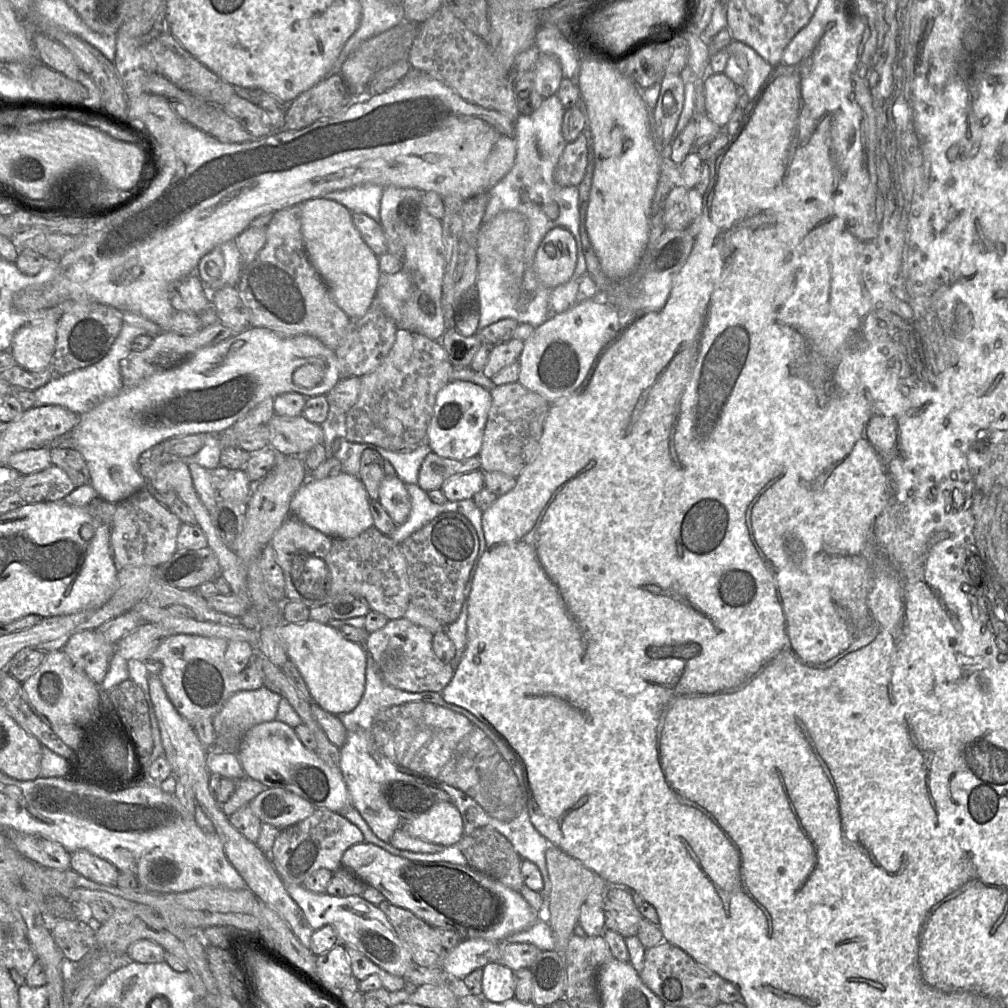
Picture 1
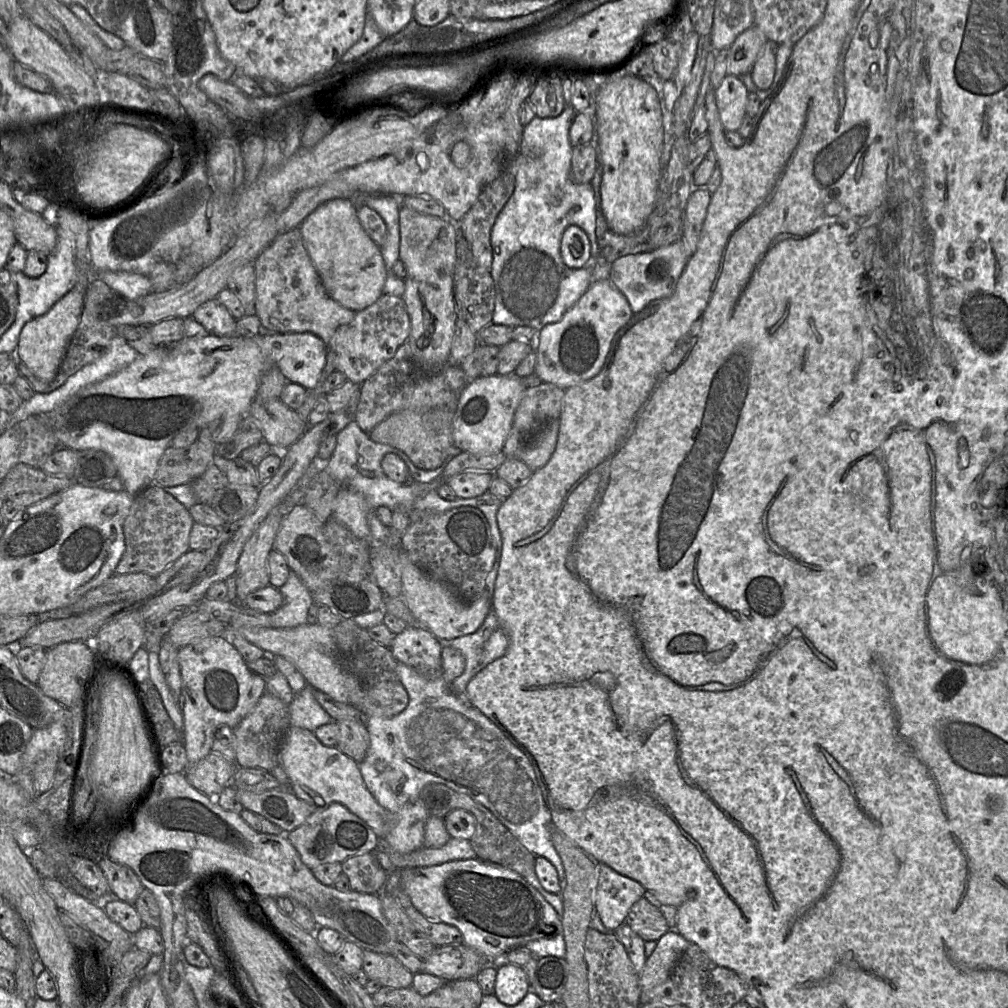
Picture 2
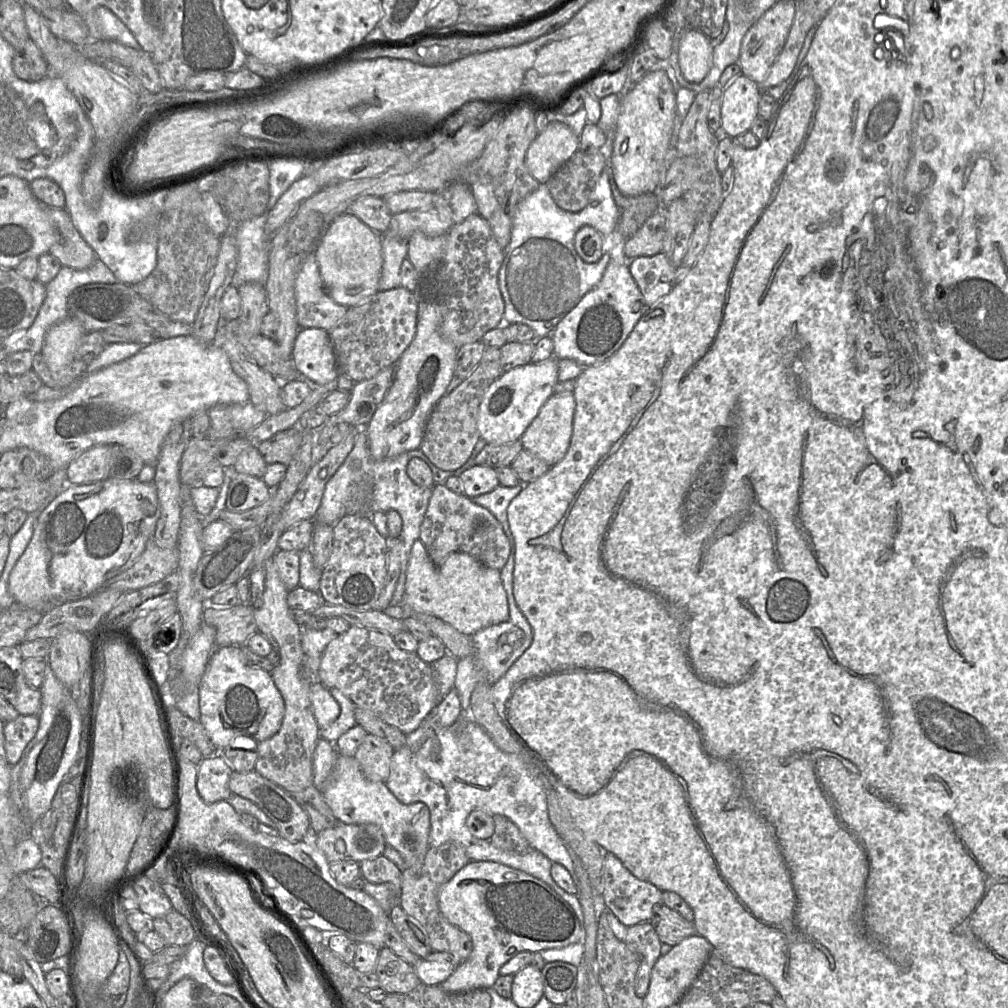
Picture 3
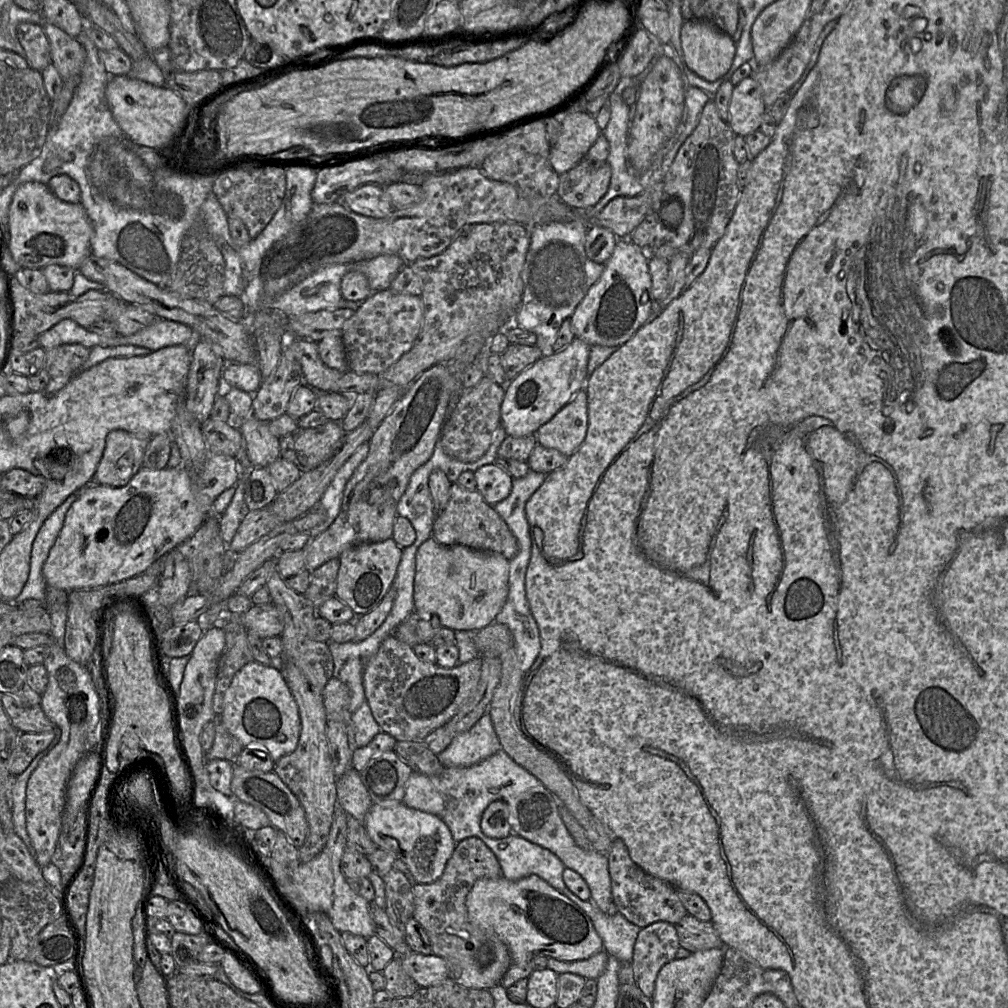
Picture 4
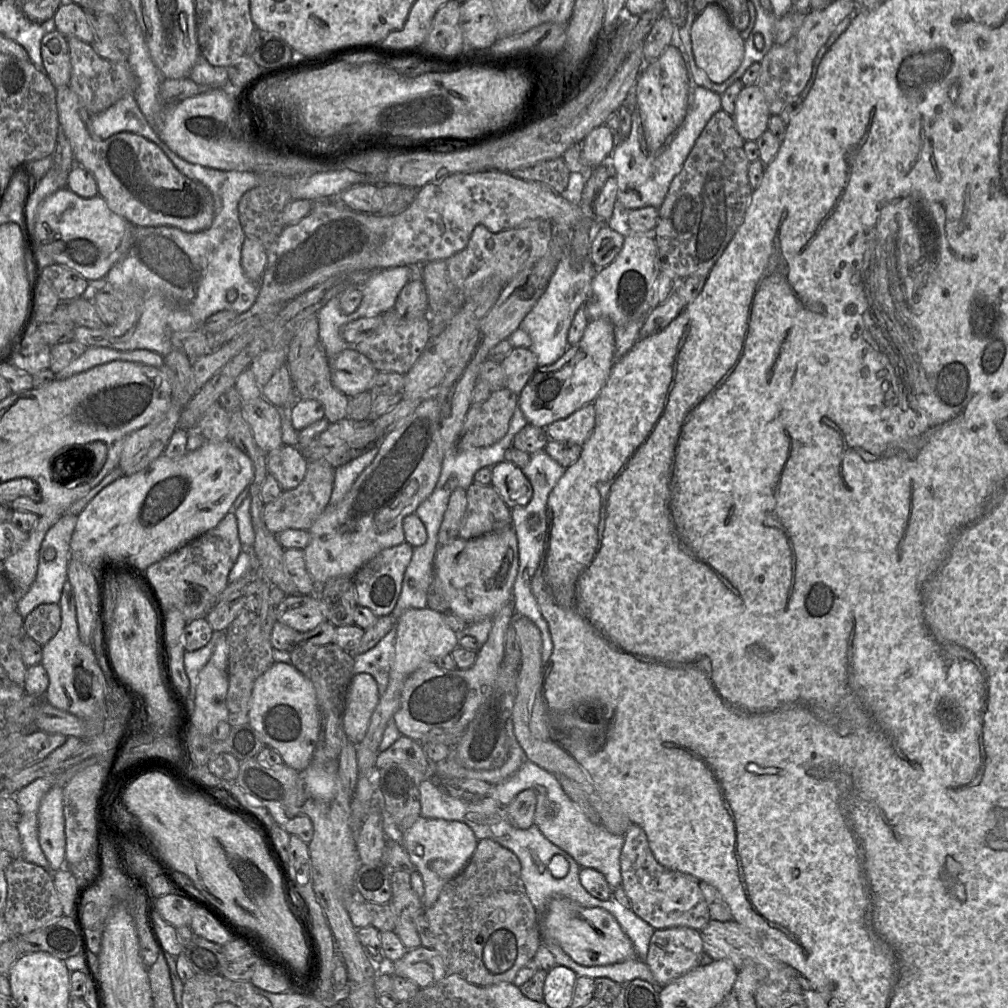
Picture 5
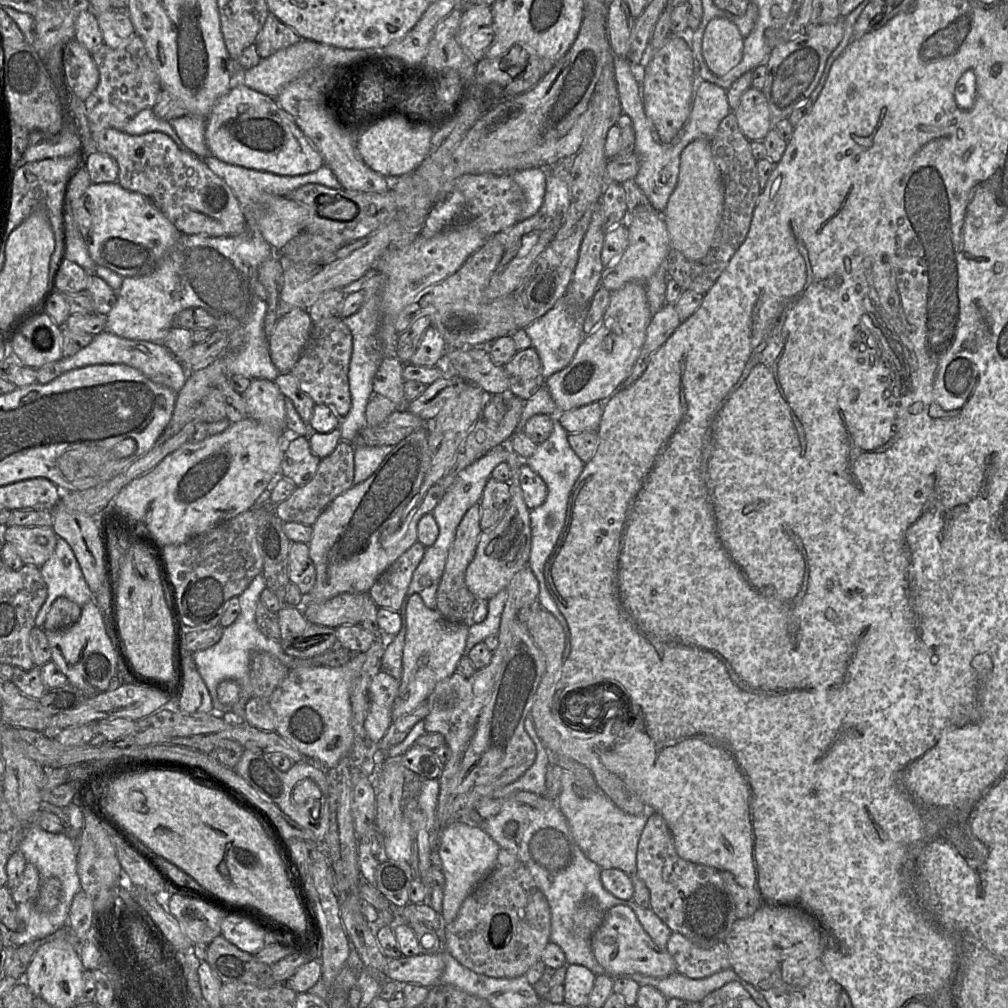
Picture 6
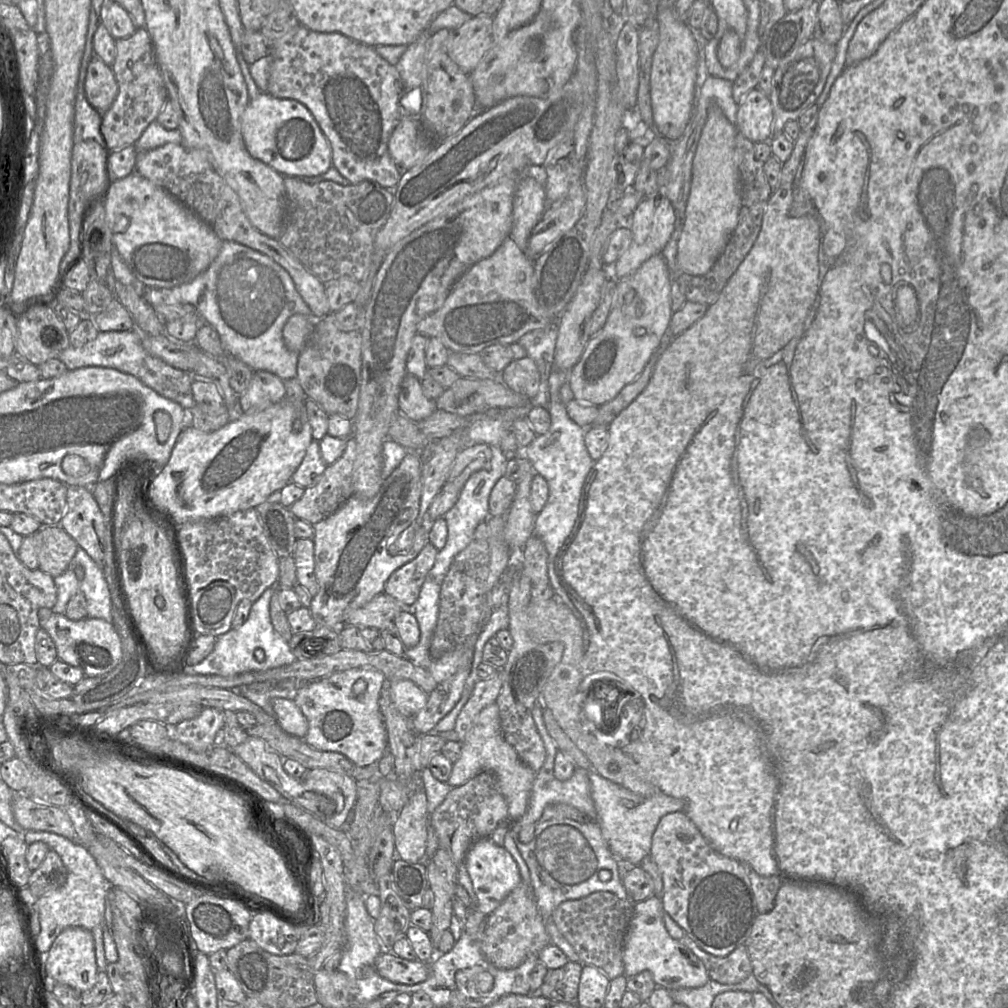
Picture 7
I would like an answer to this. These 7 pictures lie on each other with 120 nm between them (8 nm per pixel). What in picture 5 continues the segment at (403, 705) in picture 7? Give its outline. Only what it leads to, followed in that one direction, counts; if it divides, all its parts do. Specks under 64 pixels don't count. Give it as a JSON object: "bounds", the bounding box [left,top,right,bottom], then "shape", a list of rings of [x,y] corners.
{"bounds":[343,674,381,744],"shape":[[[355,674],[344,696],[343,729],[353,744],[360,743],[369,728],[381,695],[373,676]]]}

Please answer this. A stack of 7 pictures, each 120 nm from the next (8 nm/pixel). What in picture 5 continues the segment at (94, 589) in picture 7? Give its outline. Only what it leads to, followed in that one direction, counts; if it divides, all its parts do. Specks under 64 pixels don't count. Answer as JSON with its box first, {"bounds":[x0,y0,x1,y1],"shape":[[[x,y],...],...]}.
{"bounds":[18,513,77,617],"shape":[[[64,513],[46,532],[38,554],[36,577],[26,594],[18,601],[18,611],[26,617],[33,609],[44,603],[58,604],[62,590],[67,582],[68,566],[73,559],[70,540],[77,521],[77,516]]]}

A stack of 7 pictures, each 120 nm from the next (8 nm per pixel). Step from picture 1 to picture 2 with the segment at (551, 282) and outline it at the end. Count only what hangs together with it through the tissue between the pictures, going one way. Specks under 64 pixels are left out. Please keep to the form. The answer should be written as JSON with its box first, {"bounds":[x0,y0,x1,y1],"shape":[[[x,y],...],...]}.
{"bounds":[560,225,592,267],"shape":[[[574,225],[567,227],[561,238],[560,254],[568,267],[584,267],[592,257],[590,239],[585,231]]]}

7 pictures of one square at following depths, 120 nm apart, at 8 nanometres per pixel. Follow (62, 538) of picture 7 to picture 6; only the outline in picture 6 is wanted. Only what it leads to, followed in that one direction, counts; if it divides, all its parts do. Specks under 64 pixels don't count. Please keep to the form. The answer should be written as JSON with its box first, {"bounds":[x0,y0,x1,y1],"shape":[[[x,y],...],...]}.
{"bounds":[4,525,58,567],"shape":[[[9,525],[4,534],[5,543],[14,547],[22,561],[37,567],[42,566],[51,557],[58,538],[51,526]]]}

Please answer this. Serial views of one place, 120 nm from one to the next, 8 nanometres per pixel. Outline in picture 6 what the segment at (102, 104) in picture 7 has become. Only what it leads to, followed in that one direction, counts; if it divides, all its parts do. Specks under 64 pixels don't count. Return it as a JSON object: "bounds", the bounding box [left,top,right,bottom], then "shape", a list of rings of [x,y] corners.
{"bounds":[62,39,99,101],"shape":[[[75,39],[64,45],[62,70],[66,87],[80,101],[85,101],[96,89],[99,70],[91,53]]]}

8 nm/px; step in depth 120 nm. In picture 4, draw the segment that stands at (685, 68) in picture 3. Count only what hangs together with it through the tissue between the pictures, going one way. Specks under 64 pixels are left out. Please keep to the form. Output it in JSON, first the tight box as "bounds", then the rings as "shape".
{"bounds":[681,21,736,82],"shape":[[[685,21],[681,29],[685,66],[700,78],[714,82],[727,74],[736,42],[708,21]]]}

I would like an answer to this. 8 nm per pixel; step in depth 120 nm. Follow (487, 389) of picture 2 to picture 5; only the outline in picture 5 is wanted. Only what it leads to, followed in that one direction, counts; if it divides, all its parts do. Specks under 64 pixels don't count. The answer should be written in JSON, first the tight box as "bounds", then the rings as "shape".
{"bounds":[518,318,616,428],"shape":[[[606,318],[592,320],[580,341],[570,346],[561,358],[551,365],[537,367],[518,395],[518,407],[529,424],[546,428],[550,423],[568,417],[583,405],[594,402],[616,361],[615,329]]]}

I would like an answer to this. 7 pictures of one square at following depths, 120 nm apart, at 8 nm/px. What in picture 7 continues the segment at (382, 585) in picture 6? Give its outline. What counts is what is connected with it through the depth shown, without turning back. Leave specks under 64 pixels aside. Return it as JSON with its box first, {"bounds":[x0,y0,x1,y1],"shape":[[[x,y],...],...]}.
{"bounds":[384,543,438,606],"shape":[[[427,543],[420,553],[394,571],[384,586],[384,594],[411,606],[419,598],[419,593],[427,575],[432,569],[438,550]]]}

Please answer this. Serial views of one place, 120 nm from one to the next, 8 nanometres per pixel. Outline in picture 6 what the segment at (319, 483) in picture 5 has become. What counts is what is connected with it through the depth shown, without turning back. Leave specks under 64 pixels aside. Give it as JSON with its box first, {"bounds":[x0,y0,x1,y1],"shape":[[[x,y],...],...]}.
{"bounds":[273,440,355,525],"shape":[[[341,440],[336,449],[325,458],[320,459],[313,479],[304,486],[296,488],[284,501],[273,507],[275,514],[284,522],[298,522],[313,525],[319,515],[340,494],[354,485],[355,446],[349,441]]]}

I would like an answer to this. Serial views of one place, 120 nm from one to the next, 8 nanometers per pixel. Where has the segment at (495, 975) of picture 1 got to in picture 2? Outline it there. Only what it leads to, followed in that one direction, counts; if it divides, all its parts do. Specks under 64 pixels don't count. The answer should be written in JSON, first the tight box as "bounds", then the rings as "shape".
{"bounds":[494,965,531,1006],"shape":[[[503,965],[496,969],[494,995],[503,1004],[514,1006],[530,991],[531,985],[522,967]]]}

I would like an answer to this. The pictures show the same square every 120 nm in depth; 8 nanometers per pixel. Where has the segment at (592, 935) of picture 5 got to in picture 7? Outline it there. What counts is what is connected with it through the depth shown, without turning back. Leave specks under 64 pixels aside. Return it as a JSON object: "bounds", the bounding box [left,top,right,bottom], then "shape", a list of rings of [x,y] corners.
{"bounds":[623,896,711,990],"shape":[[[659,896],[635,903],[623,945],[624,976],[628,978],[648,971],[659,987],[669,990],[704,986],[711,980],[704,964],[690,949],[669,935],[664,924],[664,913]]]}

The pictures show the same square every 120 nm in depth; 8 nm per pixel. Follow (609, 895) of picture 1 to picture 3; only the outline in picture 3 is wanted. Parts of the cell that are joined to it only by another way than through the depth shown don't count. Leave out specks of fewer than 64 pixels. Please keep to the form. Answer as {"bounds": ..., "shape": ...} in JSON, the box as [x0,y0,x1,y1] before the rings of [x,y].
{"bounds":[651,905,697,946],"shape":[[[665,905],[656,909],[651,922],[655,926],[660,941],[671,946],[675,946],[683,939],[697,934],[693,922],[686,920],[678,912]]]}

